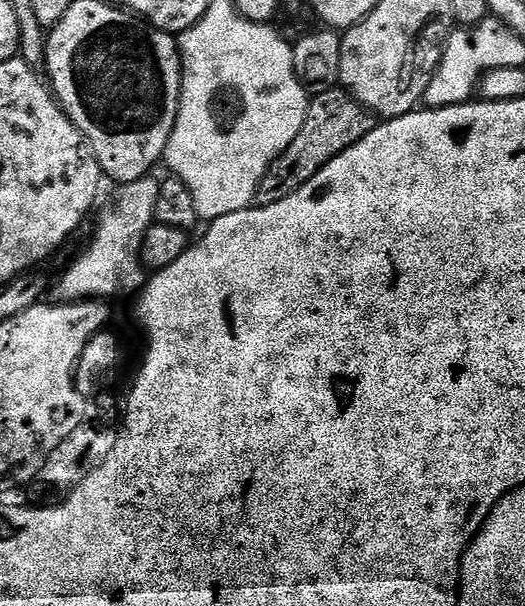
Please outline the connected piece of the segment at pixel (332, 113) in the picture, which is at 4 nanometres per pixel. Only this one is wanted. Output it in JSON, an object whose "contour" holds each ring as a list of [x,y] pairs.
{"contour":[[[344,88],[322,90],[310,101],[307,116],[299,136],[291,140],[291,148],[275,159],[267,176],[263,178],[257,189],[255,199],[257,206],[270,206],[303,188],[311,176],[319,173],[324,166],[331,164],[335,156],[347,152],[363,136],[373,131],[375,125],[374,115],[370,114],[366,106],[356,102]]]}

